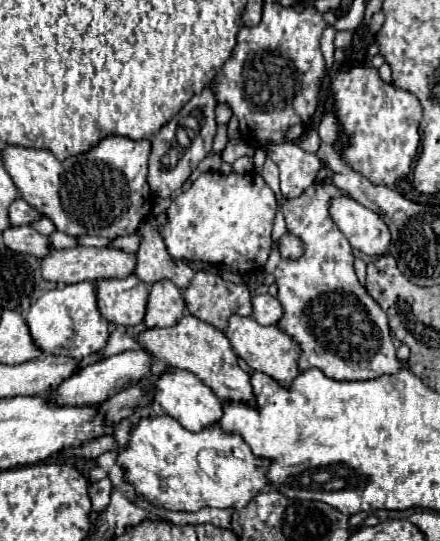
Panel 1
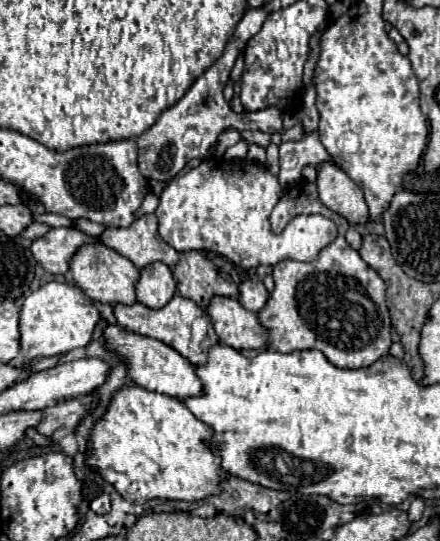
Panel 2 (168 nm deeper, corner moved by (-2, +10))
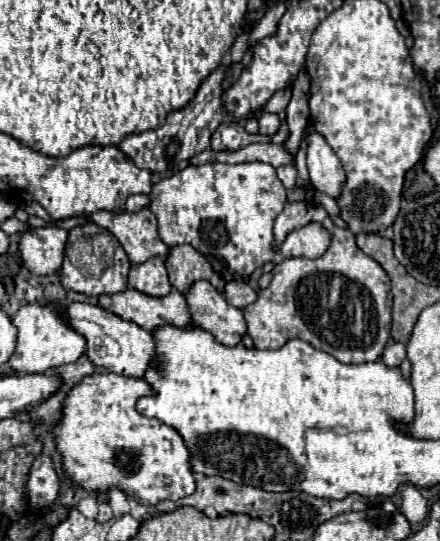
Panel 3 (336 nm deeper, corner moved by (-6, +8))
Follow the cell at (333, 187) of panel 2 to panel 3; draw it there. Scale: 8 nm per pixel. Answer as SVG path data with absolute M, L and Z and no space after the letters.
M315 129L303 133L303 141L307 151L307 169L311 185L321 193L331 195L333 199L339 197L339 187L343 185L343 167L337 155L333 153L325 137Z

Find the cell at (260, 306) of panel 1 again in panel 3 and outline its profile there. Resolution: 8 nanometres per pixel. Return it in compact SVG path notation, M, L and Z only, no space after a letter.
M229 281L225 285L225 291L223 291L227 303L231 303L233 307L247 307L247 303L253 303L257 299L257 291L253 291L245 281Z

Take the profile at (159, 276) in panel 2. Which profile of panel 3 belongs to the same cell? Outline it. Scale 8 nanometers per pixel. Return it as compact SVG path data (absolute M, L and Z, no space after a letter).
M153 257L141 265L131 265L127 285L151 297L167 295L171 291L171 285L167 279L165 261L161 257Z

